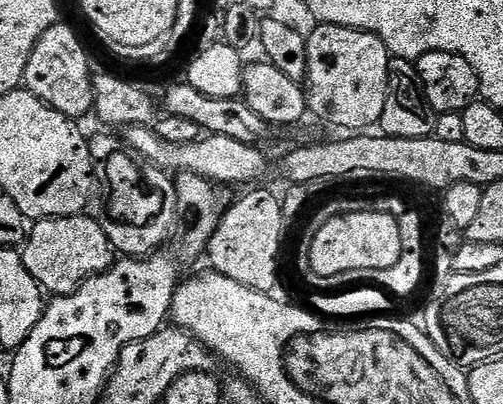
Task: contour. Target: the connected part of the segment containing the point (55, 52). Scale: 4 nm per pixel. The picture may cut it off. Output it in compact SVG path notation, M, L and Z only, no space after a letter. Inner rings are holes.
M59 23L48 27L48 31L40 35L32 55L28 55L24 88L48 107L71 119L82 119L85 113L89 114L93 110L94 73L90 69L90 57L72 26Z

